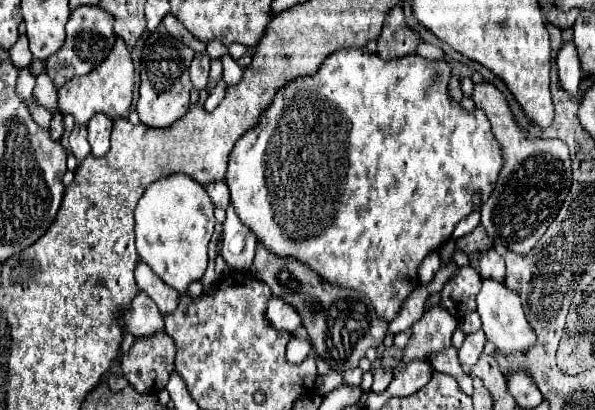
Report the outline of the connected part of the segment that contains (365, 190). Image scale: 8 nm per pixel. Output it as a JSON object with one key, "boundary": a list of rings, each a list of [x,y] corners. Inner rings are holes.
{"boundary":[[[349,47],[349,49],[339,49],[331,57],[327,57],[315,75],[287,83],[275,95],[271,107],[261,115],[257,127],[247,131],[239,139],[239,143],[235,143],[229,155],[225,181],[231,191],[231,205],[235,213],[239,213],[241,223],[247,223],[247,227],[251,227],[259,243],[263,243],[263,247],[267,245],[271,253],[279,257],[299,259],[305,267],[327,279],[331,285],[349,287],[367,295],[377,315],[383,321],[391,323],[399,315],[409,295],[419,287],[417,271],[423,259],[429,253],[437,251],[441,245],[445,245],[457,223],[463,221],[467,215],[471,215],[471,195],[475,191],[483,193],[483,201],[491,197],[495,183],[499,179],[499,171],[503,169],[503,149],[499,147],[499,141],[491,131],[491,123],[487,123],[487,115],[483,115],[483,111],[479,111],[477,107],[473,111],[465,111],[461,103],[449,95],[449,79],[451,79],[451,67],[445,59],[431,61],[411,53],[387,61],[381,59],[377,53],[369,53],[367,49]],[[435,73],[439,73],[437,83],[433,81]]]}

